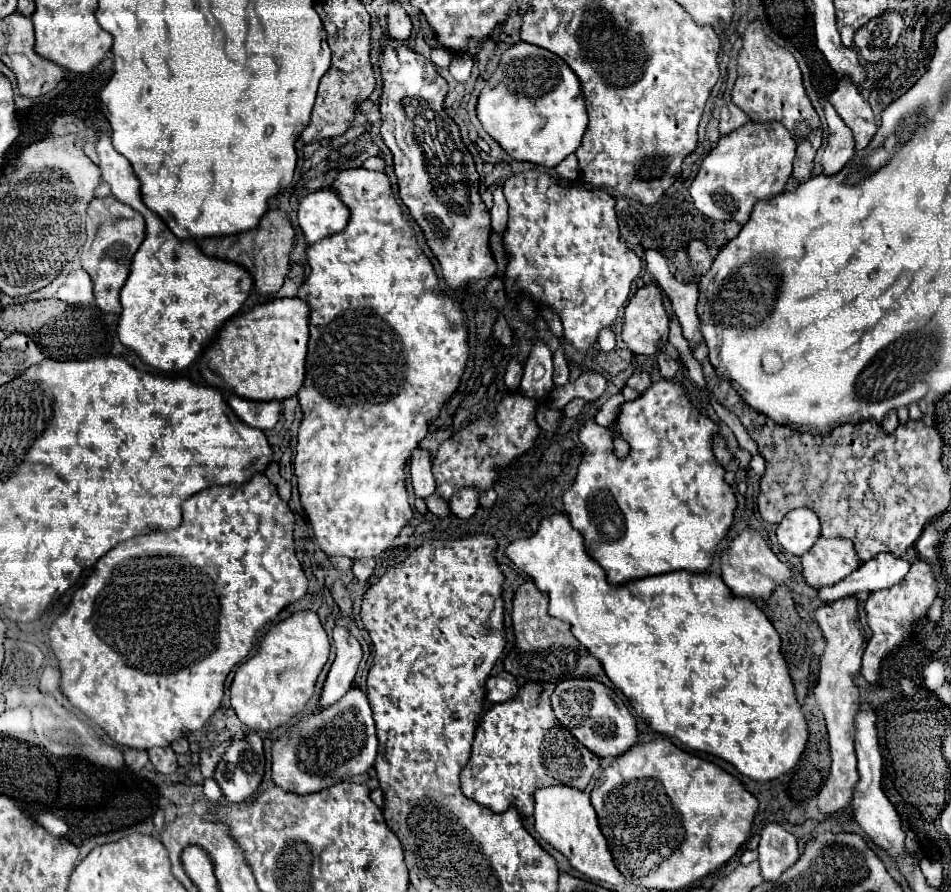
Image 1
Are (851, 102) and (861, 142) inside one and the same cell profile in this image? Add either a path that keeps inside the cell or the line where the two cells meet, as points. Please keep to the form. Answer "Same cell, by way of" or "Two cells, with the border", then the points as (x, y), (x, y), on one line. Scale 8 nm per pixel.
Same cell, by way of (852, 124), (861, 141)

